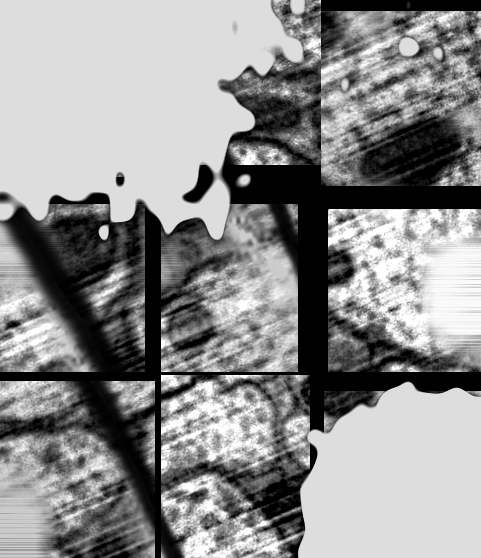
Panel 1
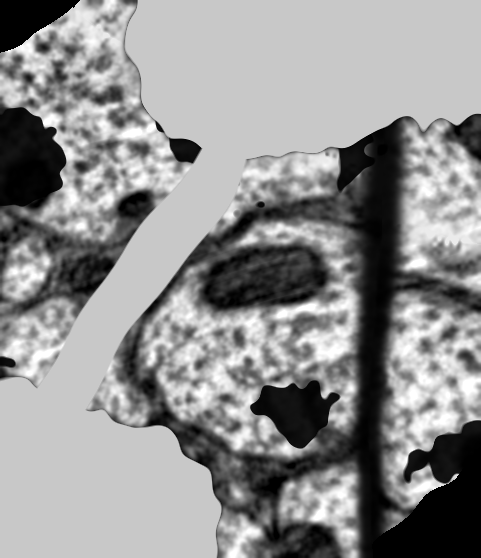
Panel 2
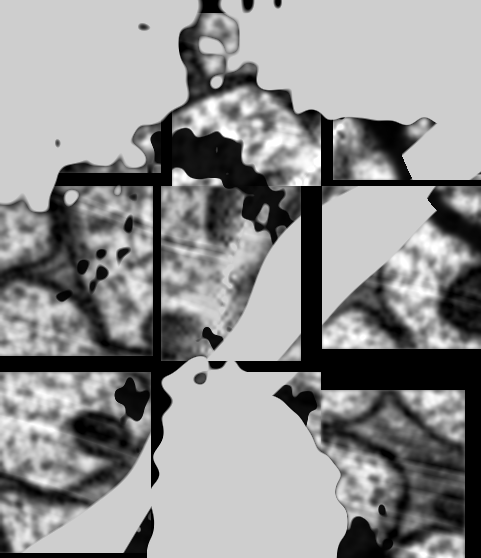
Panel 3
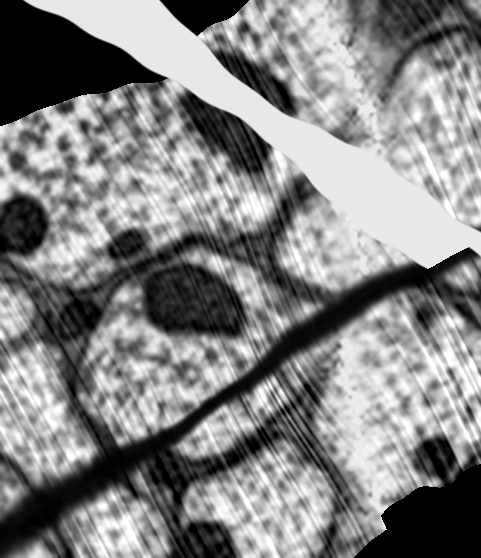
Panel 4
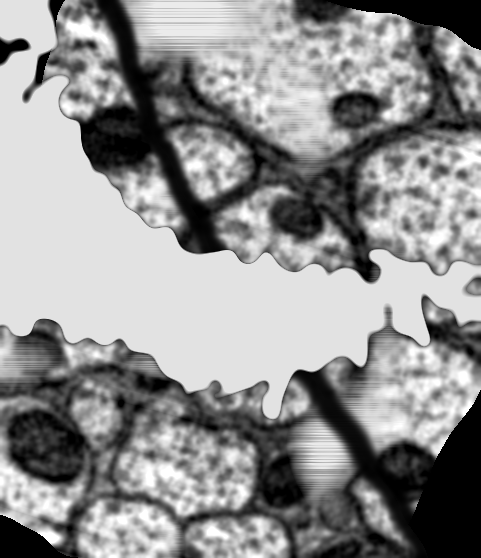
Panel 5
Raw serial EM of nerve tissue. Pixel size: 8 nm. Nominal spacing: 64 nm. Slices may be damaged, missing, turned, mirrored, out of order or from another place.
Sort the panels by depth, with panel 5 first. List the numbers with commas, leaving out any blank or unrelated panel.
5, 2, 4, 1, 3

